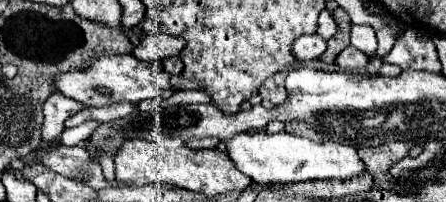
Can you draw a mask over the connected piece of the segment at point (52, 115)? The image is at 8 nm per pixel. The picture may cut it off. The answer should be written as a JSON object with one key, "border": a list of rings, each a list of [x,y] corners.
{"border":[[[59,93],[49,95],[43,105],[43,125],[41,125],[41,141],[57,141],[63,133],[63,123],[67,117],[81,111],[85,105],[71,101],[69,97],[59,97]]]}

